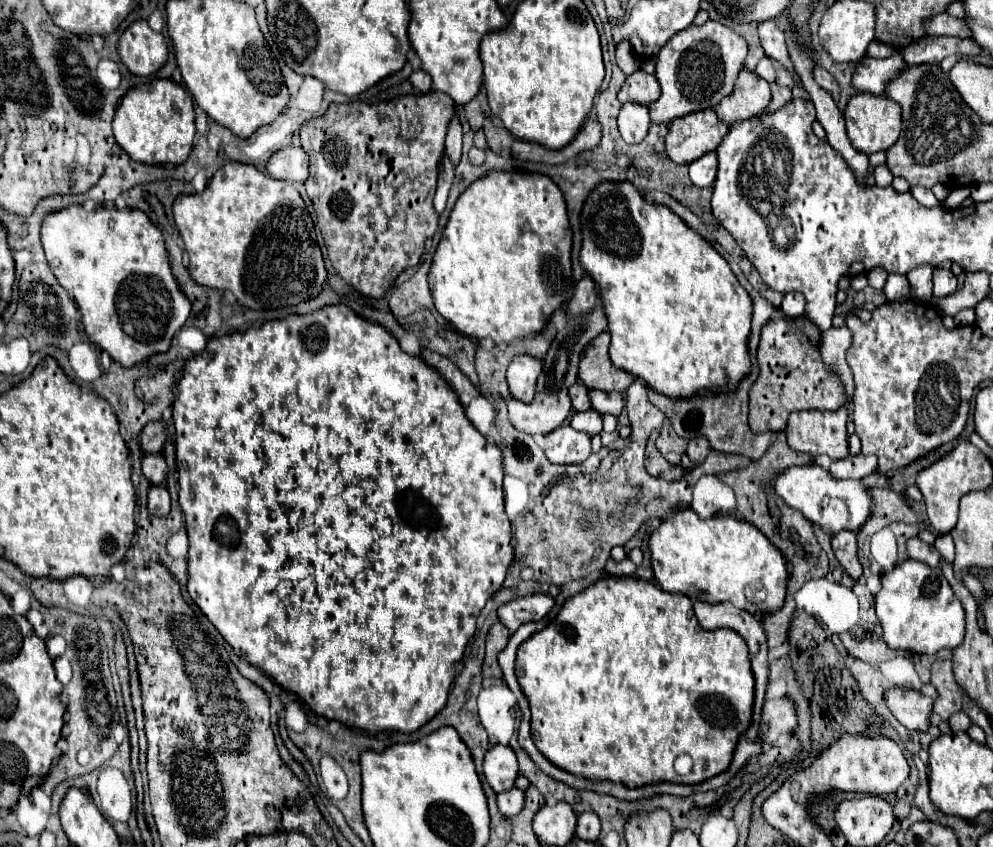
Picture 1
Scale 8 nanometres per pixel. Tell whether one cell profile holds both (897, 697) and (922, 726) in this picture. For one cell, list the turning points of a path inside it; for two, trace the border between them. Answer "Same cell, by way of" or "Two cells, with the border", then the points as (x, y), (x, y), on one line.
Same cell, by way of (911, 709)

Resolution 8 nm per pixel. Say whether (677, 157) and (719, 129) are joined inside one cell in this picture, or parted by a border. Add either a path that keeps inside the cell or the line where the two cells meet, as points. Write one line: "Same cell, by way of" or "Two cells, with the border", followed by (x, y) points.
Same cell, by way of (696, 141)

